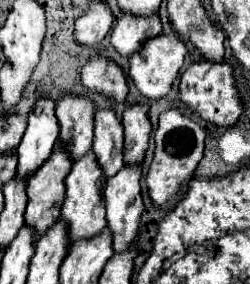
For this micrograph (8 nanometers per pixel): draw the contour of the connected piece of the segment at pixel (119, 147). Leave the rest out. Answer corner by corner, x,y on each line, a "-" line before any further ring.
113,108
95,112
93,152
103,166
103,174
111,178
123,168
123,126

